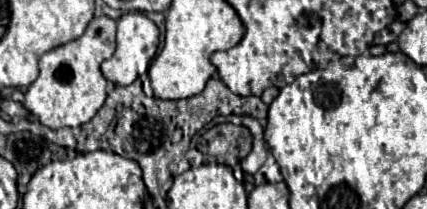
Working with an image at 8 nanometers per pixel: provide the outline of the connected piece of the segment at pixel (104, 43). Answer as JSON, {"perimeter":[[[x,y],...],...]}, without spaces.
{"perimeter":[[[109,16],[93,18],[81,38],[57,46],[41,56],[39,78],[27,88],[23,100],[23,106],[31,112],[33,120],[57,130],[65,126],[77,128],[97,114],[107,96],[107,80],[103,78],[99,66],[115,52],[115,26],[117,22]]]}

